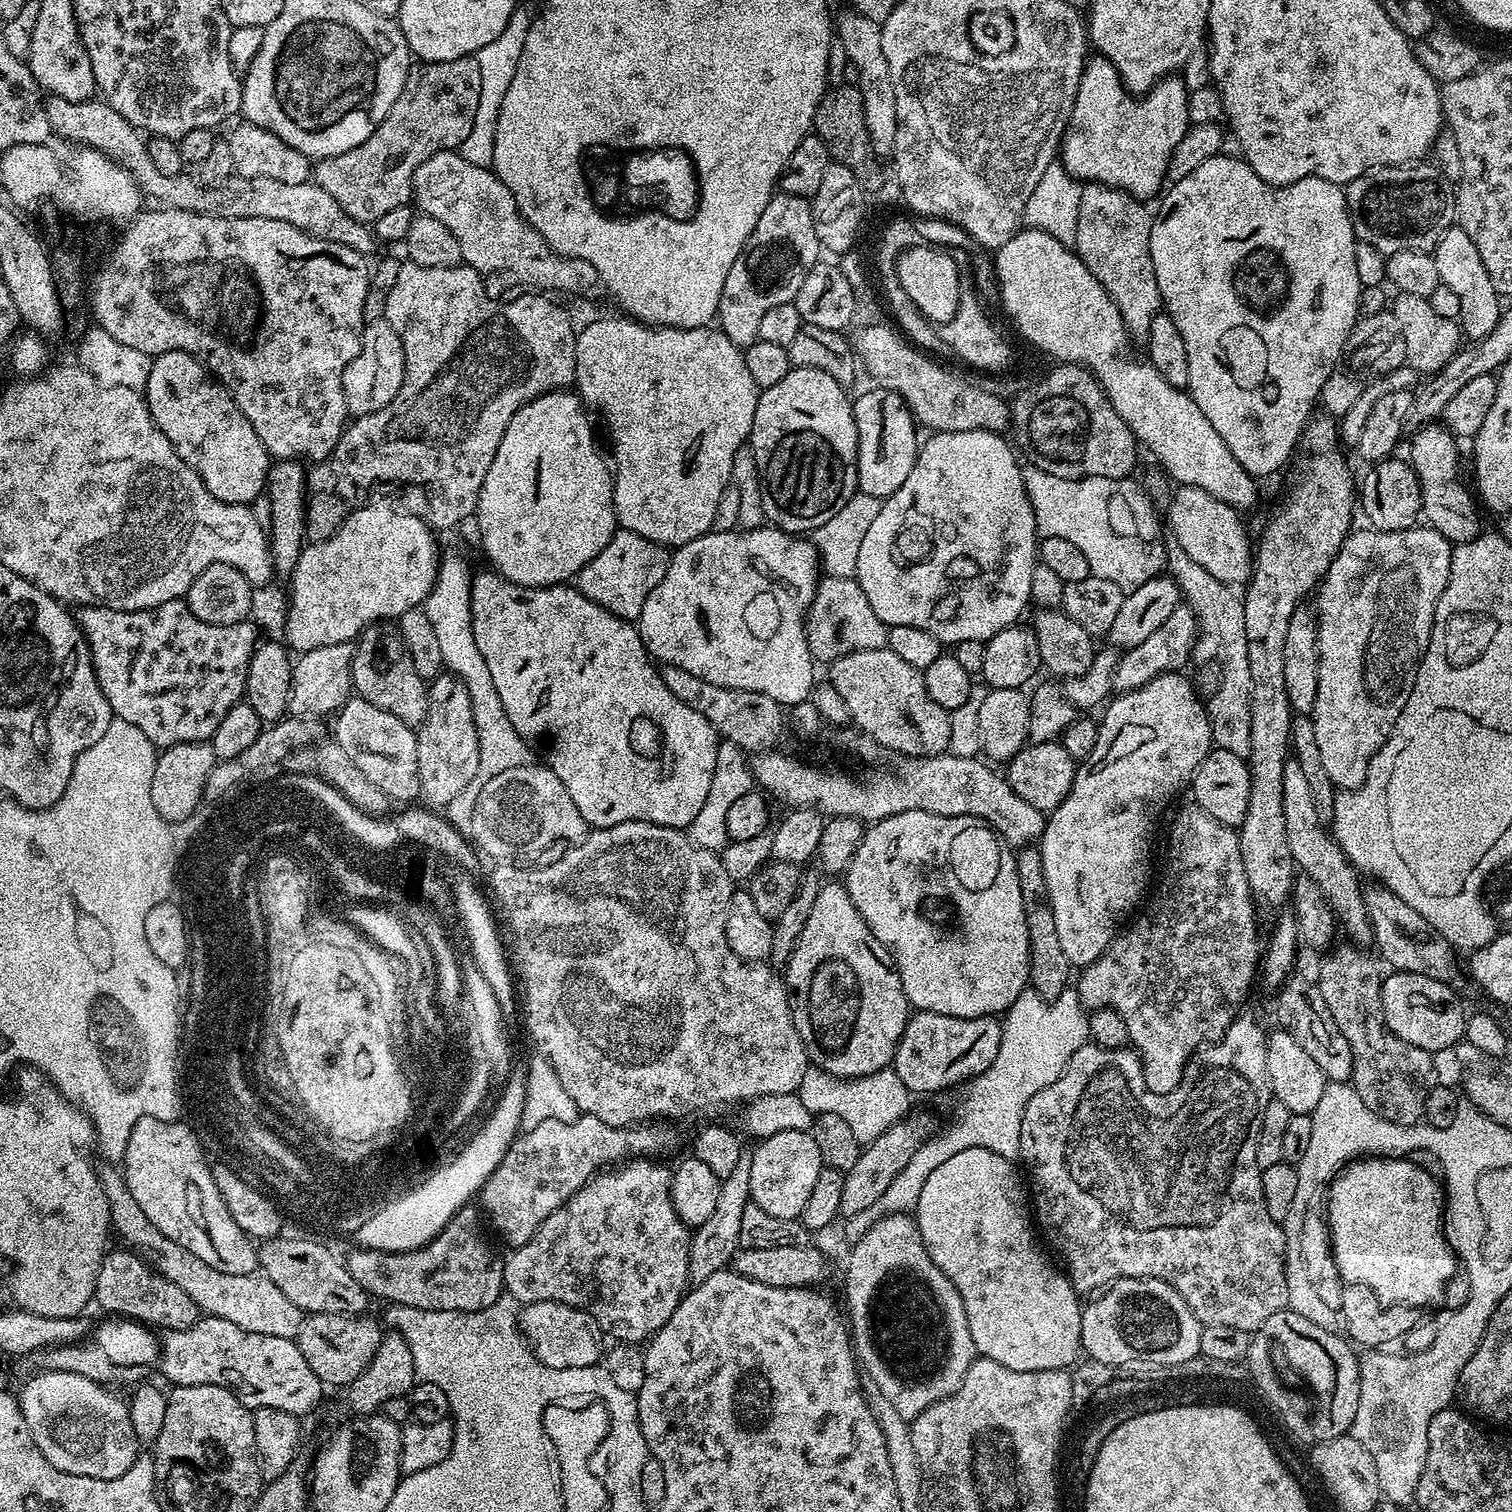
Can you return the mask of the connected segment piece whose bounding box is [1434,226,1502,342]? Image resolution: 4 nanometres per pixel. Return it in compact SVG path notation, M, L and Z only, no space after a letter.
M1459 226L1448 228L1436 244L1434 255L1440 283L1450 286L1450 290L1458 294L1460 307L1458 323L1463 335L1472 342L1486 338L1496 329L1500 321L1502 297L1494 290L1494 282L1490 282L1490 274L1486 274L1486 266L1482 266L1482 257L1478 255L1474 242L1470 242L1470 234L1466 234L1466 230L1462 230Z

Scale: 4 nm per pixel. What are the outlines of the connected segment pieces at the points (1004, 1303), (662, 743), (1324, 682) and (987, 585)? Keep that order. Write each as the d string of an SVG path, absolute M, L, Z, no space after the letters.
M985 1148L958 1150L954 1158L942 1162L942 1166L938 1166L938 1170L934 1170L930 1178L926 1178L926 1186L922 1186L922 1194L914 1209L914 1219L916 1228L920 1232L920 1241L926 1246L929 1258L934 1262L934 1266L938 1266L938 1270L942 1270L942 1274L946 1274L946 1278L958 1290L962 1298L966 1310L966 1322L970 1326L970 1338L974 1338L976 1351L983 1359L998 1362L1015 1372L1054 1372L1072 1366L1068 1364L1074 1363L1076 1355L1081 1355L1082 1352L1080 1347L1082 1302L1076 1289L1072 1287L1072 1281L1059 1267L1056 1269L1040 1253L1040 1248L1036 1245L1037 1233L1034 1231L1034 1216L1030 1211L1030 1196L1022 1183L1021 1173L1014 1167L1013 1161L1002 1158L1002 1154L994 1154L994 1150Z
M495 570L487 571L477 571L472 577L472 626L475 645L486 660L487 669L494 678L494 689L498 690L502 706L505 707L514 730L528 742L538 739L543 732L549 732L553 736L546 763L554 770L554 774L558 774L558 778L562 778L562 786L566 786L566 794L574 798L578 814L582 814L584 821L593 829L618 826L627 820L650 822L663 828L687 829L688 824L694 822L698 810L702 810L706 794L710 794L710 782L714 779L714 762L718 758L720 740L714 726L710 726L710 722L702 718L698 710L690 710L686 702L678 702L678 698L674 698L674 694L666 690L666 682L662 682L657 665L644 648L639 627L590 602L590 598L583 596L579 588L567 583L551 584L545 588L527 588L510 582Z
M1371 526L1363 527L1357 527L1349 532L1348 537L1344 539L1344 545L1340 547L1338 554L1330 562L1328 572L1320 581L1318 591L1315 593L1315 596L1317 595L1314 615L1316 617L1316 645L1318 646L1318 694L1310 713L1312 740L1316 743L1317 754L1320 755L1319 767L1329 775L1330 782L1340 790L1360 788L1362 782L1366 782L1366 774L1374 754L1378 754L1378 750L1384 745L1388 735L1392 733L1394 722L1398 722L1398 714L1402 714L1402 706L1406 706L1406 698L1410 698L1410 690L1416 681L1416 667L1420 665L1420 657L1423 656L1430 642L1436 603L1442 596L1442 590L1446 588L1446 582L1452 573L1450 562L1452 561L1453 545L1445 536L1438 534L1438 530L1427 526L1413 526L1406 530L1383 532Z
M985 429L962 430L961 432L933 431L929 436L925 444L923 441L919 445L914 470L910 470L910 478L906 478L906 482L902 482L902 486L898 486L898 490L894 490L894 494L883 501L881 509L875 515L874 522L867 530L866 538L859 547L854 578L866 593L874 614L878 614L878 618L882 618L882 622L886 625L918 626L922 630L930 630L930 634L934 634L934 638L938 638L944 646L971 640L987 642L994 634L998 634L998 630L1013 627L1019 621L1016 619L1023 614L1024 607L1029 607L1032 599L1030 577L1034 575L1038 563L1038 533L1032 503L1026 494L1022 464L1013 445L1009 441L1008 445L1003 440L1004 436L999 432L987 432Z

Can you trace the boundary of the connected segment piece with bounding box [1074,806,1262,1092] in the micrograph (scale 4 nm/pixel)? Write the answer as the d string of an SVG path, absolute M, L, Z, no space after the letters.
M1198 806L1191 807L1172 820L1172 829L1168 832L1168 865L1152 905L1145 907L1095 962L1082 969L1080 981L1074 984L1085 1009L1113 1008L1122 1014L1131 1047L1142 1054L1148 1084L1152 1084L1156 1092L1167 1092L1176 1084L1186 1056L1224 1037L1228 1027L1241 1015L1243 1008L1240 1007L1262 964L1262 936L1260 940L1256 933L1258 905L1252 899L1242 866L1237 829L1219 824Z

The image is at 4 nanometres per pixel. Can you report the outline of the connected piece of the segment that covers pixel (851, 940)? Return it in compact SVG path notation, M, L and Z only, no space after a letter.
M825 883L818 898L814 898L810 918L806 918L788 963L783 965L782 979L788 989L792 1021L804 1044L804 1051L815 1067L842 1079L858 1079L882 1072L891 1065L898 1042L908 1025L910 1005L902 990L900 975L896 973L896 963L882 942L874 938L843 883Z

